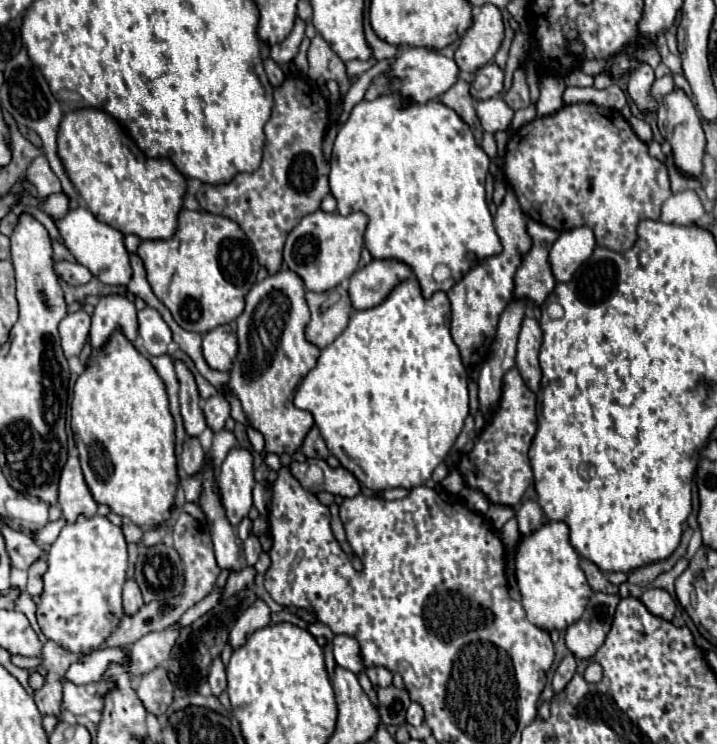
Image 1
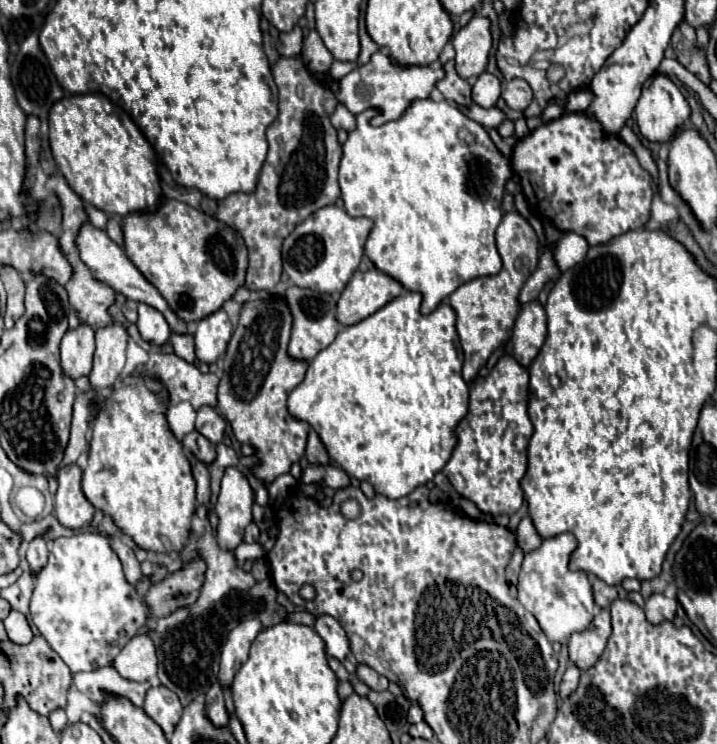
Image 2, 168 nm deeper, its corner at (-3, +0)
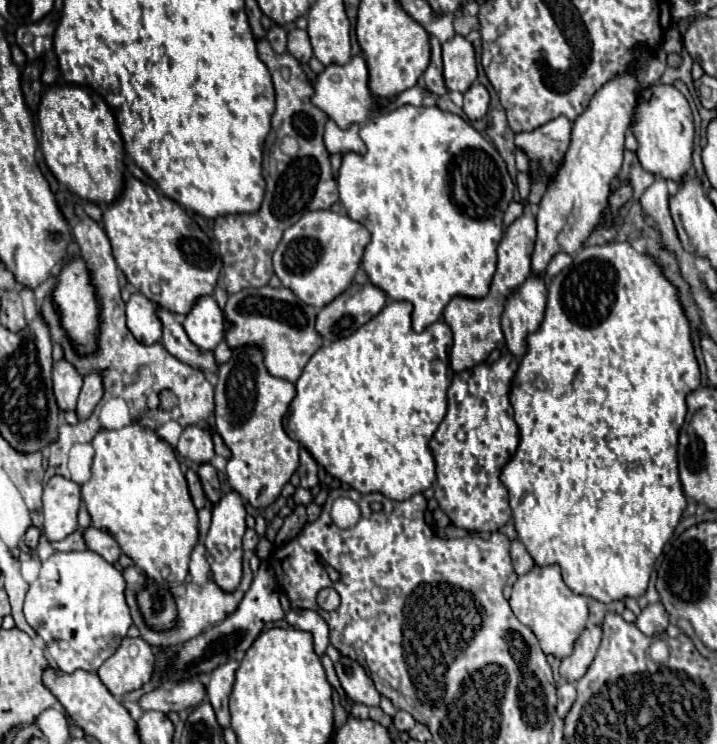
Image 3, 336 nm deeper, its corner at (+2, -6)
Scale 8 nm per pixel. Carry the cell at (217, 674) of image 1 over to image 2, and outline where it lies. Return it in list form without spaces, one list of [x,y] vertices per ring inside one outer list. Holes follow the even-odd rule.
[[[219,682],[209,688],[207,700],[205,700],[205,710],[207,710],[207,714],[215,726],[227,726],[229,714],[227,714],[225,702],[223,702],[223,688]]]

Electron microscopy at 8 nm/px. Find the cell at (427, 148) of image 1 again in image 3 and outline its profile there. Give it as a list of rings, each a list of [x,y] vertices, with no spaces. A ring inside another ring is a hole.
[[[402,106],[392,112],[376,114],[360,128],[360,138],[366,144],[366,154],[356,156],[350,152],[342,158],[338,178],[340,200],[348,216],[366,226],[372,234],[362,258],[362,268],[370,282],[392,300],[412,302],[412,330],[422,332],[440,320],[452,298],[462,296],[478,300],[488,294],[496,272],[496,248],[504,234],[502,210],[512,202],[514,182],[506,162],[488,138],[460,116],[444,112],[438,106]],[[476,152],[478,174],[474,174]]]

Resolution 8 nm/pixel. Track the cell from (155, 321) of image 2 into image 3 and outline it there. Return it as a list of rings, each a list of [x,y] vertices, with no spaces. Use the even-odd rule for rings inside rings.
[[[132,294],[126,302],[126,318],[130,332],[142,344],[154,344],[162,338],[162,322],[156,314],[156,304],[144,294]]]

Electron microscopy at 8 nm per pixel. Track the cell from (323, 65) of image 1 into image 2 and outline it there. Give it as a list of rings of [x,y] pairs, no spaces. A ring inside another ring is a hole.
[[[311,30],[303,42],[303,62],[313,74],[327,74],[333,64],[333,54],[323,44],[317,30]]]

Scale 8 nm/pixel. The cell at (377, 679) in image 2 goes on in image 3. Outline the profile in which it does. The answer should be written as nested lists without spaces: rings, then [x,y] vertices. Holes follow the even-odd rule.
[[[340,656],[340,660],[334,664],[334,670],[336,670],[336,676],[338,676],[344,692],[348,694],[348,698],[352,702],[366,704],[366,706],[380,704],[380,694],[358,660]]]

